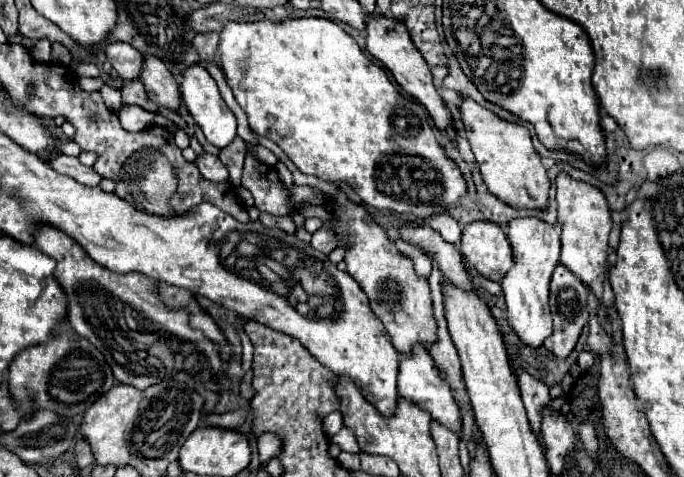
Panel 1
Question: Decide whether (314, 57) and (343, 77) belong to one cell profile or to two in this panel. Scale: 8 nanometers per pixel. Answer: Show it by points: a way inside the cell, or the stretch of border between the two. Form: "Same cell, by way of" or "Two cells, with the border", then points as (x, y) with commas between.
Same cell, by way of (323, 76)

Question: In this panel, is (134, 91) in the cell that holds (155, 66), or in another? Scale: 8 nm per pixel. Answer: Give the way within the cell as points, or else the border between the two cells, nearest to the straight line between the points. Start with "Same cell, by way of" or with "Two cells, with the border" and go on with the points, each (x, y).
Two cells, with the border (140, 80), (144, 84), (148, 97), (154, 103), (156, 103), (156, 105), (159, 105), (161, 107)

